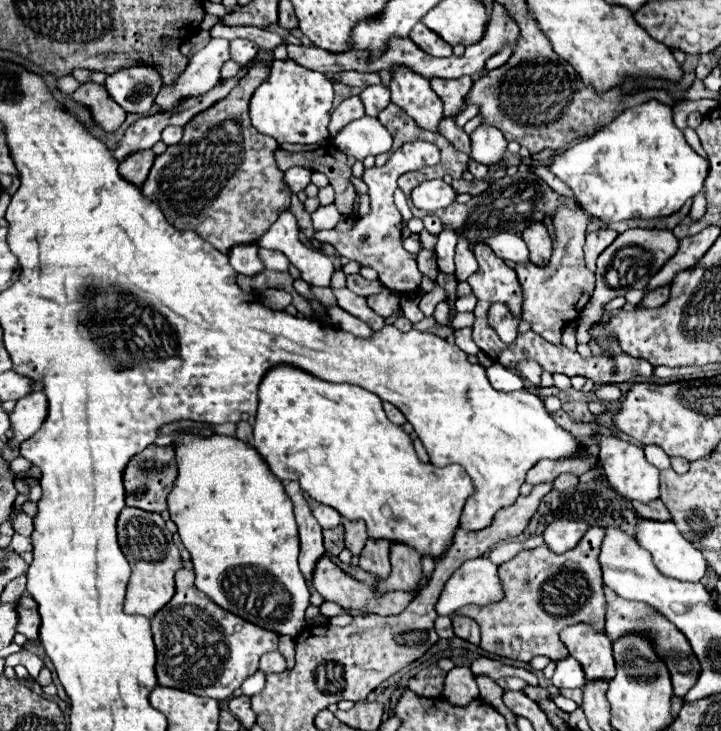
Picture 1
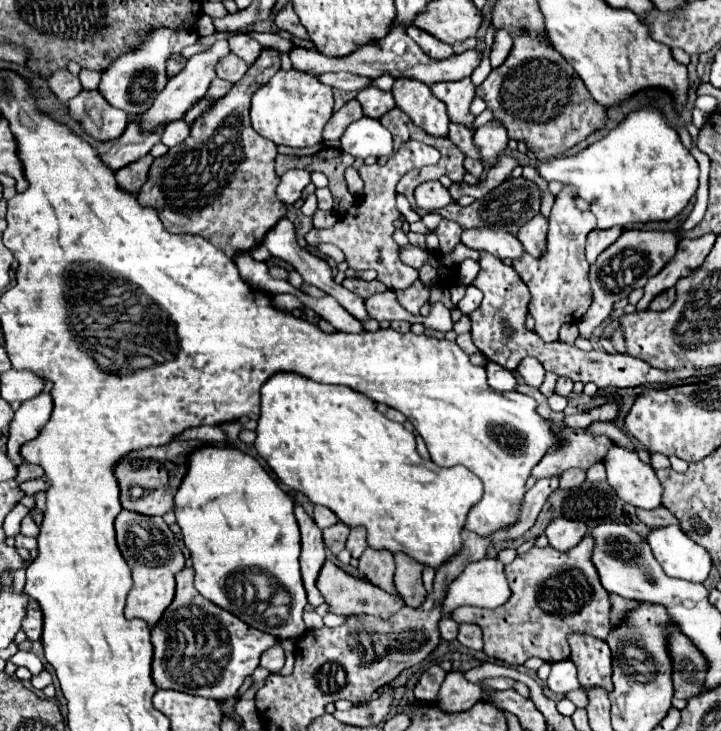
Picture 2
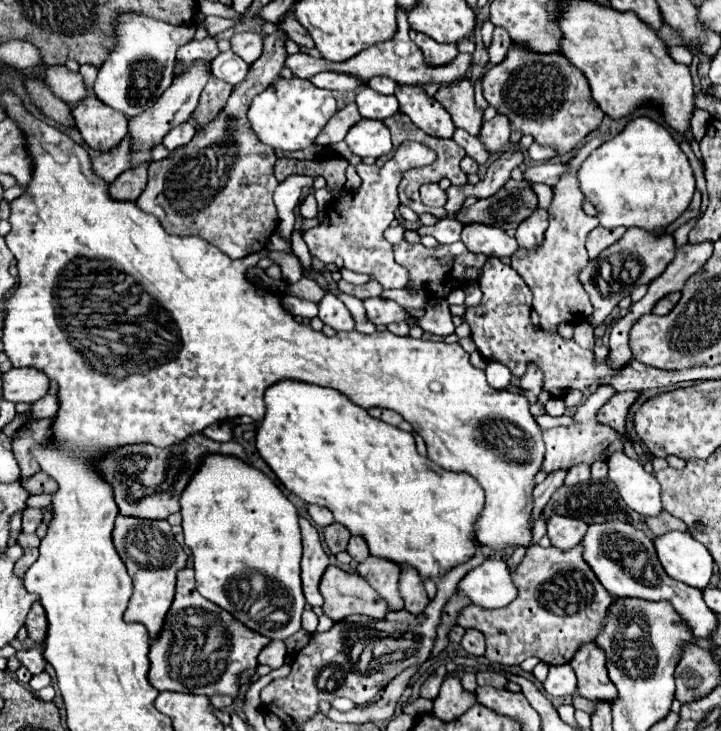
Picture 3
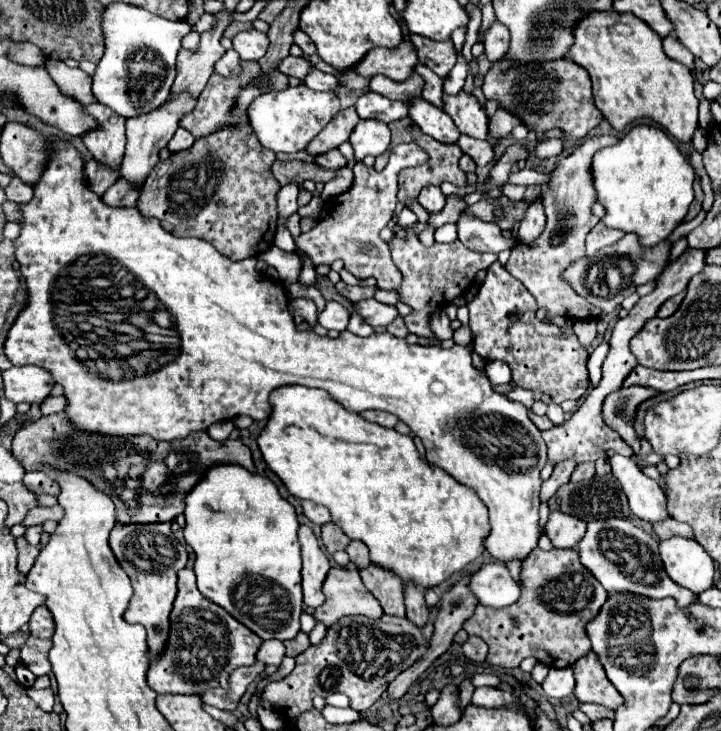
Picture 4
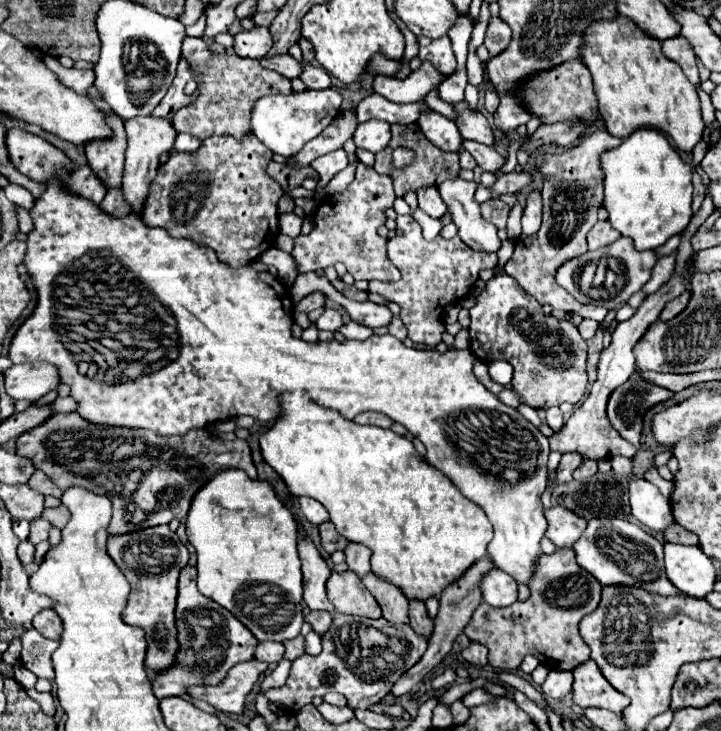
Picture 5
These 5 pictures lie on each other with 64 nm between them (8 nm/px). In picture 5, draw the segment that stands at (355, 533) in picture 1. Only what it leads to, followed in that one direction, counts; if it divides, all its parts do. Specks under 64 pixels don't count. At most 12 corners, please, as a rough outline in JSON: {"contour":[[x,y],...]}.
{"contour":[[348,544],[348,570],[364,578],[370,572],[370,548]]}

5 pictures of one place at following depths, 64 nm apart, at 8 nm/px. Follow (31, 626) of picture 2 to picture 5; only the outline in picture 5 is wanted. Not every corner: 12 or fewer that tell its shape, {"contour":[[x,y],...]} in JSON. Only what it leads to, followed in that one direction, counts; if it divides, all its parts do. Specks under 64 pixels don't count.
{"contour":[[42,610],[32,620],[34,628],[60,640],[62,620],[54,610]]}

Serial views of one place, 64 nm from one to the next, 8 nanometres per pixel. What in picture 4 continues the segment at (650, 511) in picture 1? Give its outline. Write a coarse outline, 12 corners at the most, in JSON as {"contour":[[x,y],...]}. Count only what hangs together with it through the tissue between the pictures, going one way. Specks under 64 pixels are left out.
{"contour":[[674,518],[654,524],[660,540],[694,538],[692,528]]}

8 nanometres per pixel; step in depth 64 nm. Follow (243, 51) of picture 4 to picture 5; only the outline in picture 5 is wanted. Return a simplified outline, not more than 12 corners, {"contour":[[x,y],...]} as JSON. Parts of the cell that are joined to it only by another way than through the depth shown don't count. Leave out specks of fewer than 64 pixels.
{"contour":[[252,28],[234,36],[234,52],[262,58],[274,40],[268,28]]}

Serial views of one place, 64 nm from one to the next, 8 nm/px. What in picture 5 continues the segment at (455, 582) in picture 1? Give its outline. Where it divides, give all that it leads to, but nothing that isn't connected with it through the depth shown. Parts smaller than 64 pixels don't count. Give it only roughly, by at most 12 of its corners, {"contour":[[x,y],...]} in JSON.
{"contour":[[494,568],[482,578],[482,596],[490,606],[518,600],[516,580]]}

